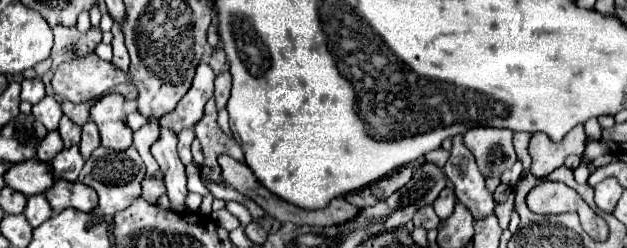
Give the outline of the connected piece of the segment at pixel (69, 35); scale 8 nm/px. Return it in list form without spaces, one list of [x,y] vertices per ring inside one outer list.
[[[55,26],[55,28],[53,28],[53,34],[55,34],[55,46],[53,46],[53,50],[51,50],[53,66],[51,66],[51,70],[43,76],[43,82],[45,82],[47,94],[57,96],[57,94],[51,90],[51,84],[49,84],[55,68],[57,68],[61,62],[73,60],[73,58],[77,58],[77,56],[91,54],[91,52],[95,50],[95,46],[101,42],[101,30],[99,30],[99,28],[91,28],[89,32],[83,34],[83,32],[79,32],[77,28]]]

